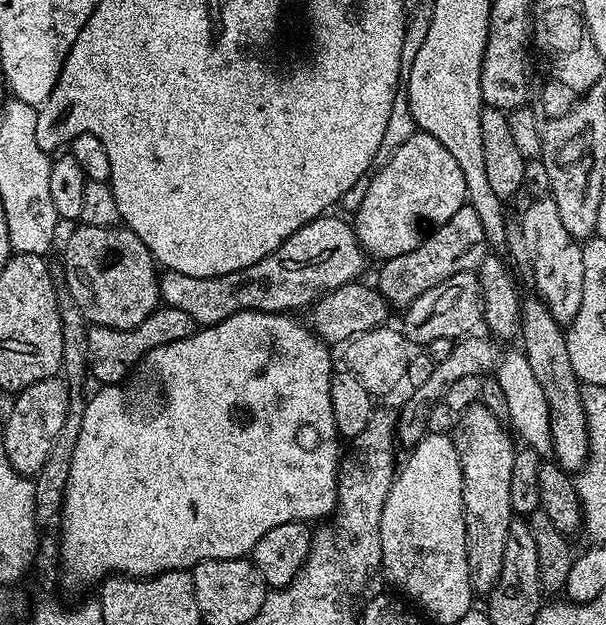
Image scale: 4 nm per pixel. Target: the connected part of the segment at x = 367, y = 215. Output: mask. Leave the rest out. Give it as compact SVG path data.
M419 129L412 134L410 141L402 141L396 152L389 159L383 160L382 166L384 168L380 172L377 170L367 180L362 201L354 212L354 230L360 246L369 256L377 255L377 260L380 261L410 253L410 249L417 247L429 231L450 221L450 217L454 217L454 213L465 206L469 177L460 163L454 161L450 149L446 149L446 145L438 141L438 137Z

